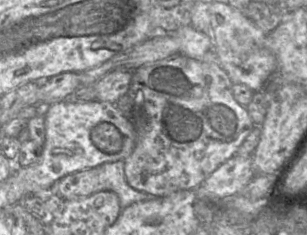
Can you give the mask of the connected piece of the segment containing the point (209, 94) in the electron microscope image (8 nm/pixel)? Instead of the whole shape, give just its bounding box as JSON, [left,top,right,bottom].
[115,54,256,197]

